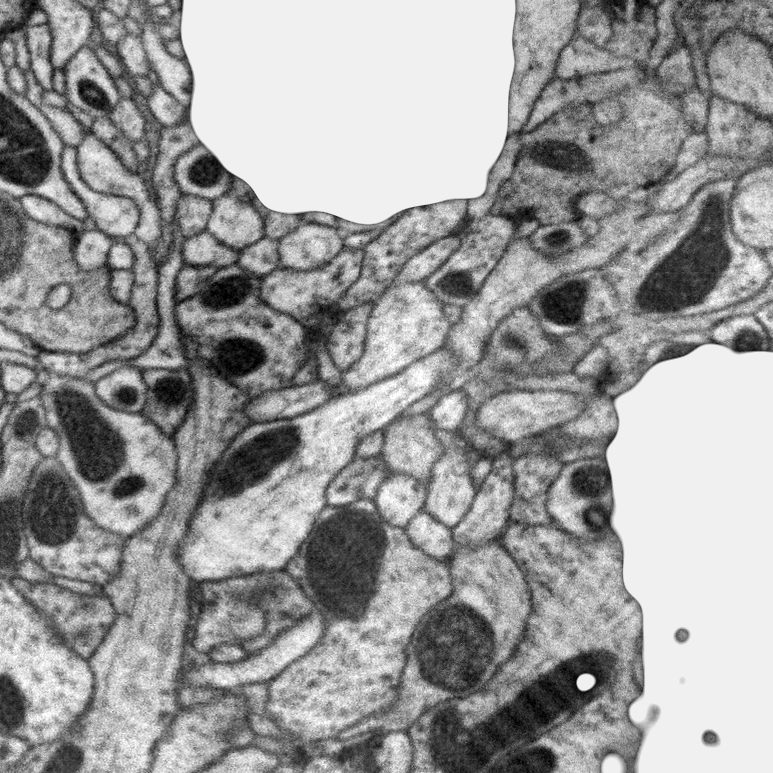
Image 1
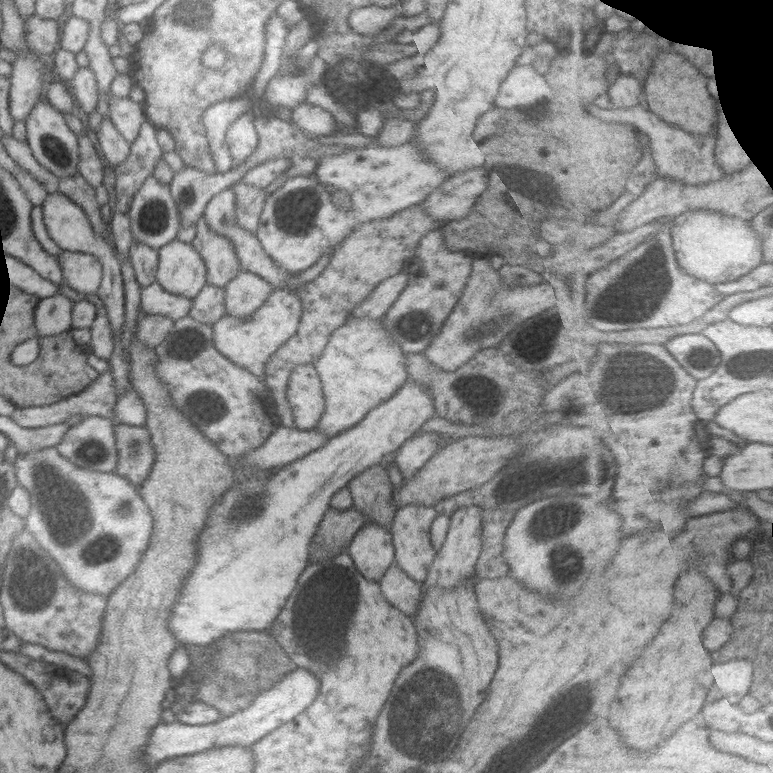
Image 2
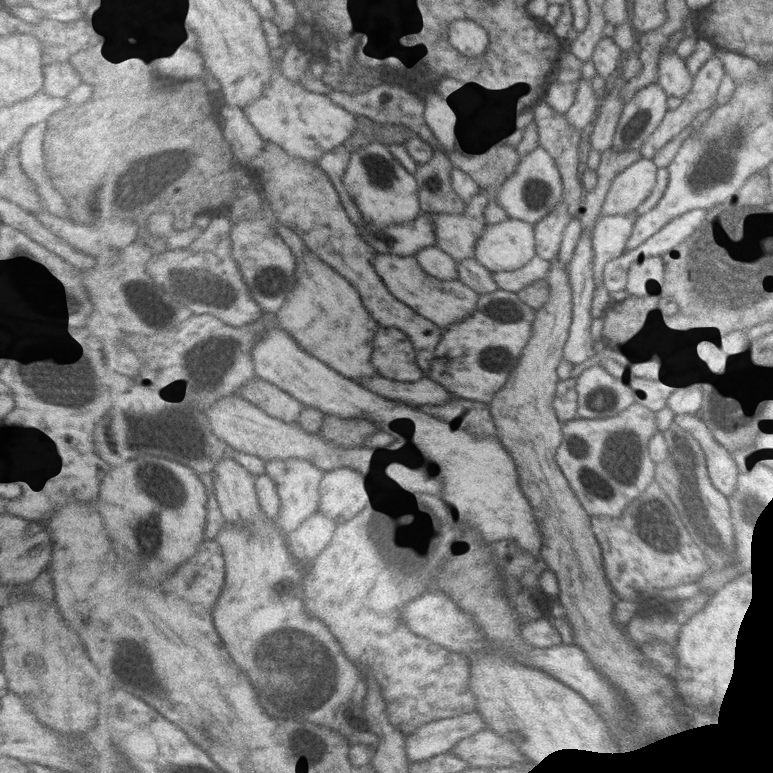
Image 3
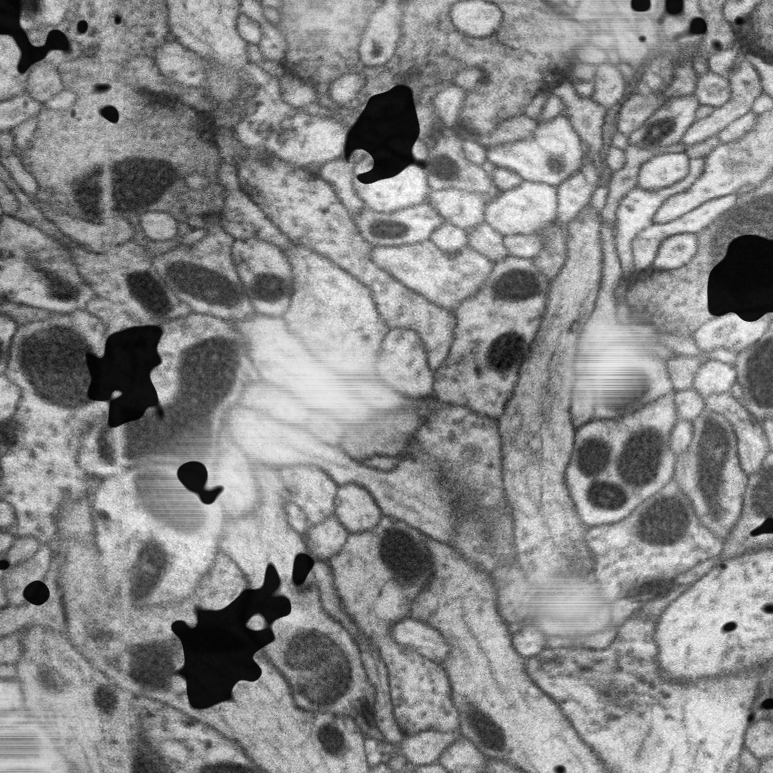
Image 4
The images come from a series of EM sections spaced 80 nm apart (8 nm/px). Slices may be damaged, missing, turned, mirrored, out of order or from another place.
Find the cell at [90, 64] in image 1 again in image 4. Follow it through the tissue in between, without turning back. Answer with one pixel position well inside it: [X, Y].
[665, 130]

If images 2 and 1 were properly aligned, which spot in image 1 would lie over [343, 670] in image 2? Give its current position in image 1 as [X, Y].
[363, 606]

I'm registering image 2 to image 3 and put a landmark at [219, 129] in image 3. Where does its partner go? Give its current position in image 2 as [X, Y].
[489, 180]

